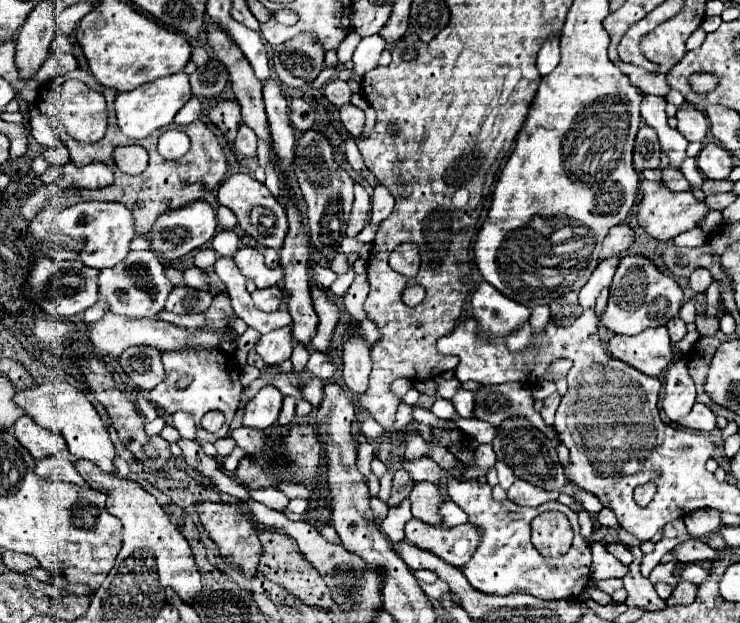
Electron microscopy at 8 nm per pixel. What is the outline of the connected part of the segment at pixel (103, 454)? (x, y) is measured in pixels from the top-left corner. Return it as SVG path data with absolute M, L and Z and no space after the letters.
M47 382L47 384L33 386L29 390L19 390L13 396L13 400L39 426L63 434L67 440L67 448L75 456L75 460L87 458L93 464L97 464L103 472L115 472L115 466L113 466L115 448L113 448L111 438L109 438L109 432L107 432L101 416L97 414L95 406L87 400L87 396L81 390L71 386L69 382Z

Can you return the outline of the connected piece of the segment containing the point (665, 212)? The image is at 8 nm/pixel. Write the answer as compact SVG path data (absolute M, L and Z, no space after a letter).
M643 180L641 182L641 194L643 194L643 198L641 198L641 204L637 208L637 220L647 230L649 236L659 238L659 240L671 240L671 238L679 236L681 232L693 230L697 226L697 222L701 218L705 218L705 214L709 212L705 200L697 200L691 190L671 192L663 184Z

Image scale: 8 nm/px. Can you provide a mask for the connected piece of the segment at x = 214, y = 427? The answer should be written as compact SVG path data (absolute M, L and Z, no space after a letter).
M217 410L207 412L201 420L201 426L208 432L217 432L225 422L223 413Z

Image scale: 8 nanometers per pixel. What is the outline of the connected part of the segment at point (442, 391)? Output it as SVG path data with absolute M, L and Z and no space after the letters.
M437 376L435 384L437 384L437 396L447 398L447 400L451 400L455 396L455 390L459 390L459 382L455 378L445 380L443 376Z

